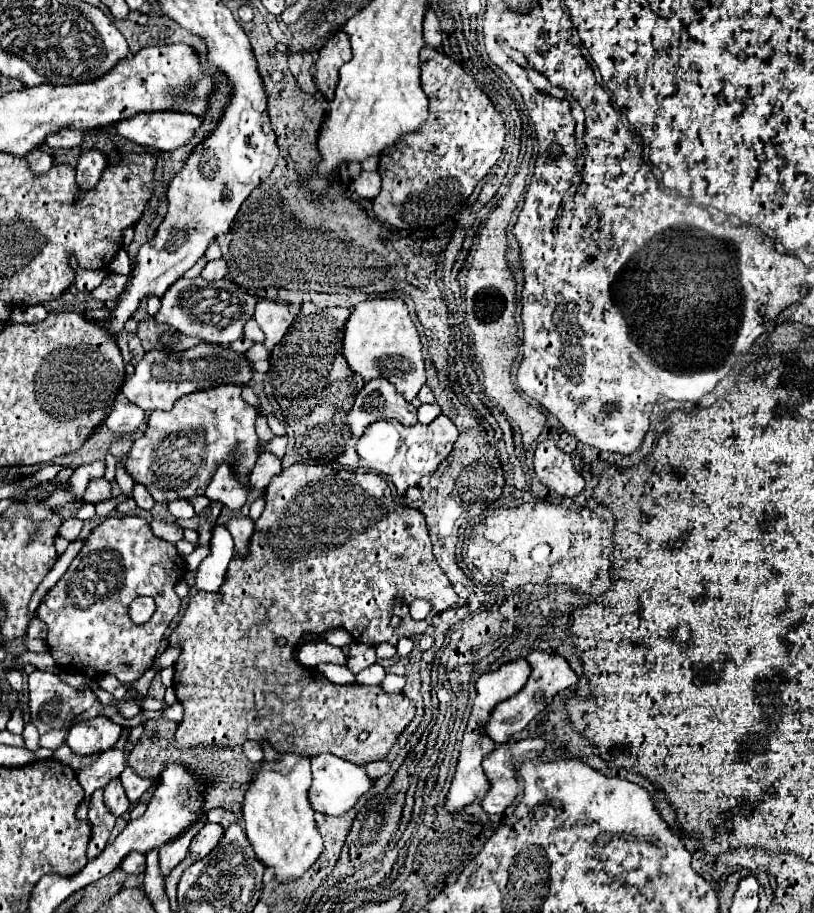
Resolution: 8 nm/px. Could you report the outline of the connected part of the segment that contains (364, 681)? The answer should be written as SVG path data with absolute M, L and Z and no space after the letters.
M373 663L371 667L357 673L357 683L359 685L381 685L383 677L385 677L385 669L379 663Z

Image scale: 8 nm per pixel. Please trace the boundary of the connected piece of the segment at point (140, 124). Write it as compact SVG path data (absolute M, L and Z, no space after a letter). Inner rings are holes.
M147 113L135 115L135 119L125 119L123 123L117 123L115 129L137 145L173 151L187 145L201 123L199 117L189 113Z

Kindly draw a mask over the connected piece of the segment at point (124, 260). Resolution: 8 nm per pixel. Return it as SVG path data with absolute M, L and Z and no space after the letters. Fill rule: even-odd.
M121 249L119 253L113 259L113 263L110 263L107 267L112 273L121 273L121 275L129 275L131 271L131 263L129 263L129 257L127 253Z

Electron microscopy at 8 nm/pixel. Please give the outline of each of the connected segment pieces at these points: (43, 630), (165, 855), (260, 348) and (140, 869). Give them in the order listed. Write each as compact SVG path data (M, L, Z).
M33 617L33 619L31 619L27 637L29 637L29 639L45 639L45 637L47 637L47 627L45 627L45 623L43 623L39 617Z
M193 827L187 835L183 835L183 839L177 839L175 843L169 843L167 847L159 849L159 871L161 871L161 877L171 873L173 867L187 855L187 847L189 847L191 837L195 833L197 833L197 827Z
M256 342L246 353L246 357L251 364L260 360L267 360L269 355L270 352L259 342Z
M135 851L135 853L133 853L133 855L129 855L127 859L123 859L121 869L123 869L125 873L135 873L135 875L145 873L145 857L143 857L143 855L139 855L139 853Z

